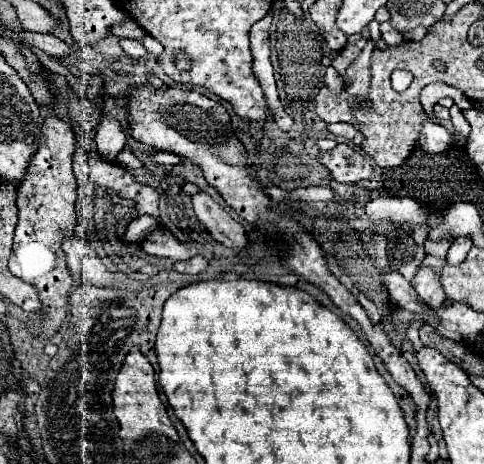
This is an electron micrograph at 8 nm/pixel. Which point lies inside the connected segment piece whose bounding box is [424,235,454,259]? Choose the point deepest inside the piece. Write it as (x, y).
(439, 249)

